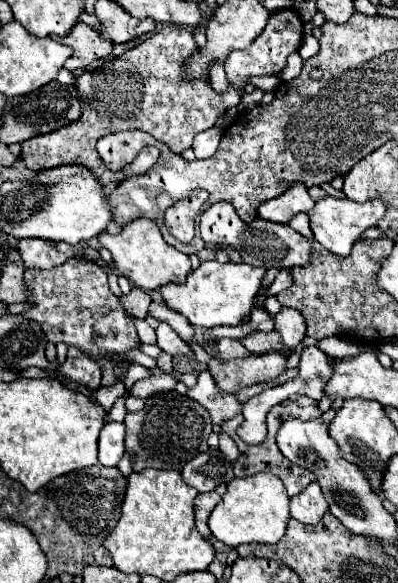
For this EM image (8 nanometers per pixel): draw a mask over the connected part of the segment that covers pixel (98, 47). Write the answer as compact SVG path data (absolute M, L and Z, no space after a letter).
M81 21L75 25L75 29L71 29L67 33L67 37L51 35L51 39L55 39L55 41L73 49L73 57L65 61L65 69L69 69L69 71L85 69L95 59L107 57L113 51L111 41L101 39L97 31L93 31L89 25L85 25Z

